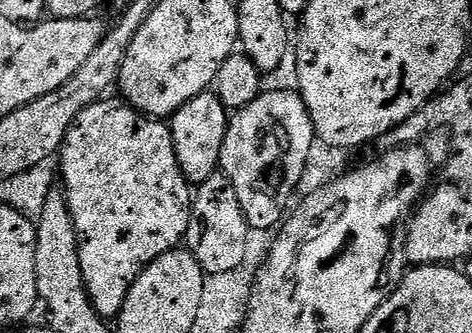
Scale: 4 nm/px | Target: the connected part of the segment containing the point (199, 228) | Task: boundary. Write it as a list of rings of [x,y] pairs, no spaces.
[[[222,171],[215,172],[204,184],[198,185],[197,191],[194,193],[191,225],[188,226],[185,237],[186,247],[195,256],[195,261],[203,267],[204,273],[208,277],[214,278],[237,270],[241,266],[241,262],[245,262],[249,243],[247,232],[249,233],[249,225],[241,210],[241,202],[237,202],[237,190],[233,186],[233,182],[229,182],[229,178],[223,175]]]

